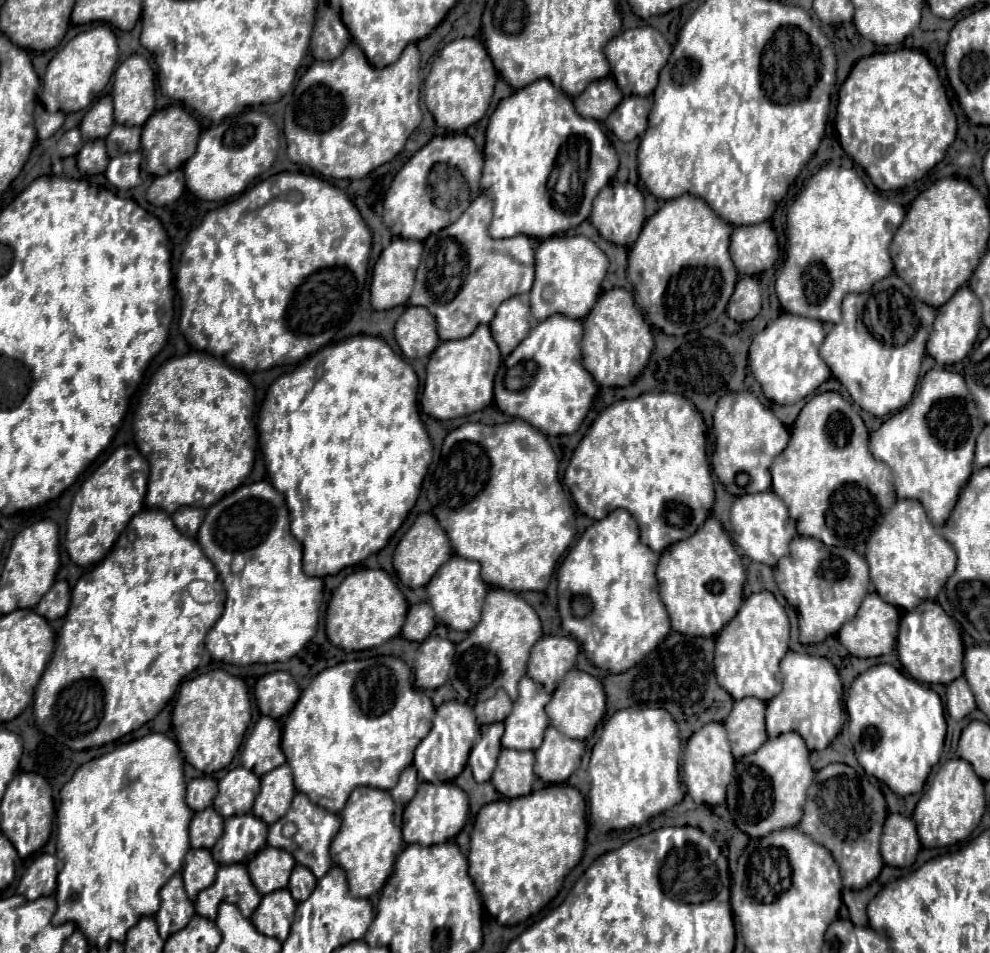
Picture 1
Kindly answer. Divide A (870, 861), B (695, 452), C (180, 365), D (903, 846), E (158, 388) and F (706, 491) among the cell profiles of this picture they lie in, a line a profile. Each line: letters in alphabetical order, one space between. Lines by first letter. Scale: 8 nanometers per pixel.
A
B F
C E
D

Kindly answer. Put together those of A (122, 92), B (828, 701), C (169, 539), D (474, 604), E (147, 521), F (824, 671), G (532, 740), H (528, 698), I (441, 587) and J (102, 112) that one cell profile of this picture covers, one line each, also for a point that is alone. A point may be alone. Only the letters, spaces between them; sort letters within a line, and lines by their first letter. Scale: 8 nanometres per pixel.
A
B F
C E
D I
G H
J

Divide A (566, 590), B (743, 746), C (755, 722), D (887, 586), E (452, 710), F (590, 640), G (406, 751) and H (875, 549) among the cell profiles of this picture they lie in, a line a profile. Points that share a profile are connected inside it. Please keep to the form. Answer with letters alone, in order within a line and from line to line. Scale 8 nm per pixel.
A F
B C
D H
E
G

